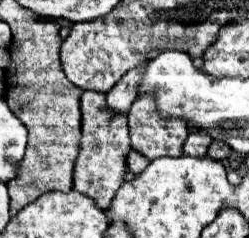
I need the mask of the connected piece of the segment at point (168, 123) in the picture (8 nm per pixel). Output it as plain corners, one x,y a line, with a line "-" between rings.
151,93
141,95
133,101
129,113
129,131
131,131
131,145
135,151
139,151
141,155
149,157
149,159
157,159
157,157
181,157
183,155
183,143
189,135
189,125
185,119
181,117
161,117
155,105
155,97

